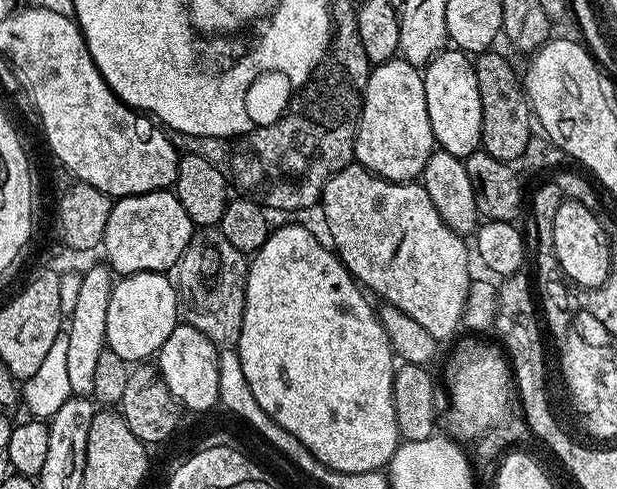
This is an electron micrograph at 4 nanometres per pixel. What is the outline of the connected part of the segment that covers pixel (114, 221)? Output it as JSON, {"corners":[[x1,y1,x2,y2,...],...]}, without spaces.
{"corners":[[172,189,152,190,146,194,132,194,130,198,116,199,107,219,103,249,108,265,118,275,138,274,139,272,169,272,181,261,187,244,193,238,195,225,184,211,183,204]]}

